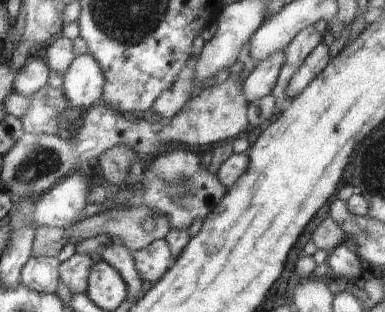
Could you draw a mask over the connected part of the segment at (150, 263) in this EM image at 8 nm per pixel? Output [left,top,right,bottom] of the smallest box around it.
[132,239,175,286]

